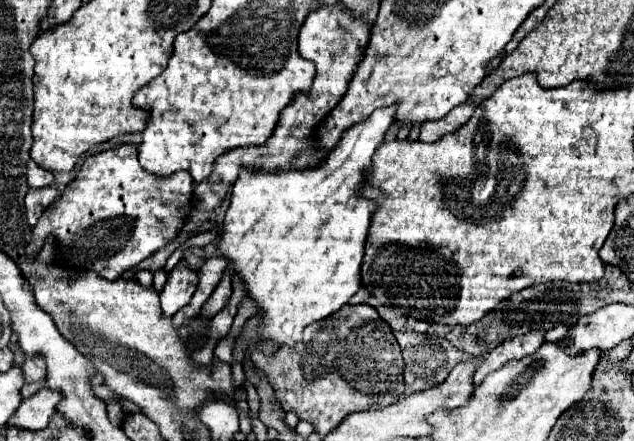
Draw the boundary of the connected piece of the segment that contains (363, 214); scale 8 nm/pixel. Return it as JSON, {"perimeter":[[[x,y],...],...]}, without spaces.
{"perimeter":[[[397,104],[393,106],[387,106],[387,108],[377,108],[365,122],[359,122],[359,124],[353,124],[351,128],[347,128],[343,134],[341,134],[341,140],[337,142],[337,146],[333,150],[329,150],[327,158],[319,162],[319,166],[313,166],[313,168],[303,168],[303,170],[257,170],[257,172],[251,172],[251,170],[245,170],[245,166],[241,166],[241,174],[237,178],[237,182],[233,184],[233,190],[231,190],[231,204],[229,204],[229,210],[225,214],[225,222],[223,222],[223,230],[221,230],[221,254],[227,256],[231,260],[231,264],[235,266],[235,272],[241,274],[241,278],[245,280],[247,284],[247,290],[249,290],[249,296],[257,300],[259,308],[265,310],[263,314],[263,330],[261,330],[261,340],[273,340],[277,342],[279,346],[281,344],[287,344],[287,346],[293,346],[301,340],[301,332],[305,326],[309,326],[311,322],[317,322],[317,320],[323,320],[327,318],[329,314],[337,312],[341,306],[345,306],[353,296],[355,292],[361,288],[361,262],[363,262],[363,254],[365,254],[365,238],[367,238],[367,232],[369,232],[369,226],[371,226],[371,216],[375,214],[377,210],[377,202],[373,202],[371,198],[363,198],[363,192],[369,184],[369,178],[367,178],[367,170],[371,168],[371,160],[373,160],[373,154],[377,150],[377,146],[381,146],[381,142],[385,140],[385,134],[387,130],[393,126],[395,122],[395,112],[397,112]]]}

